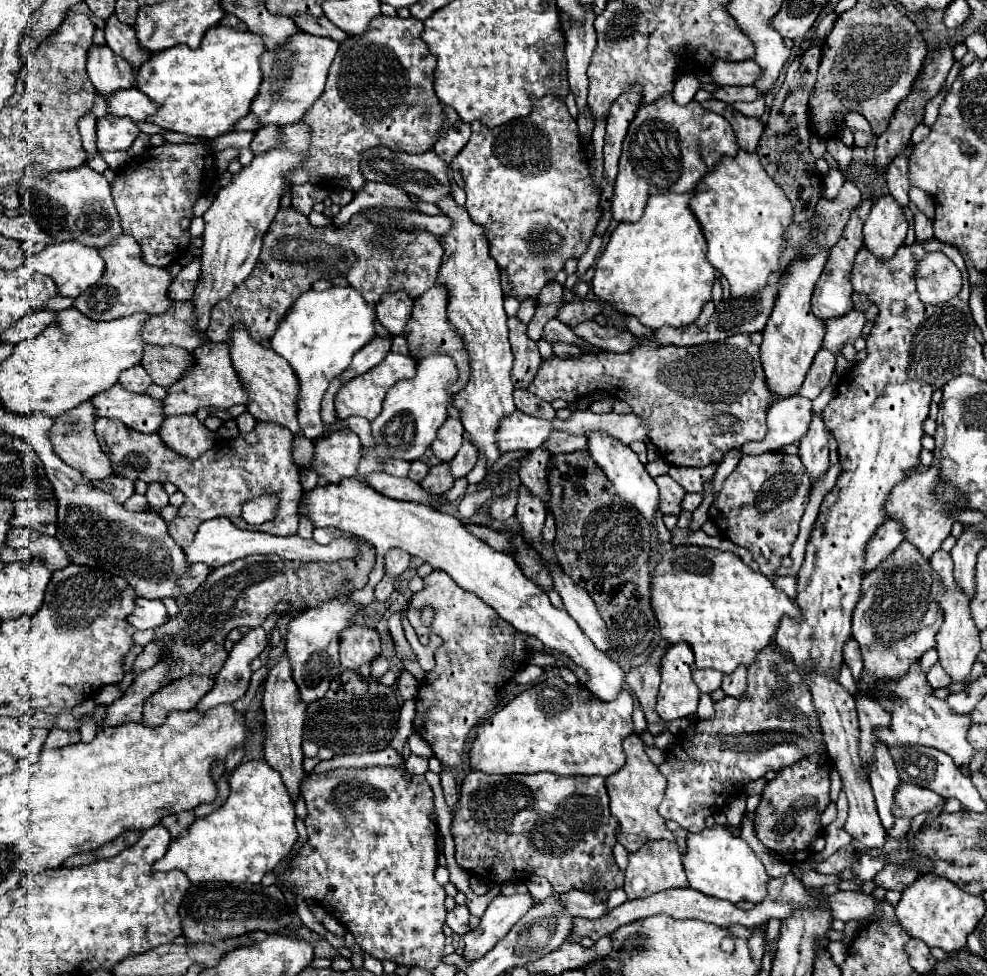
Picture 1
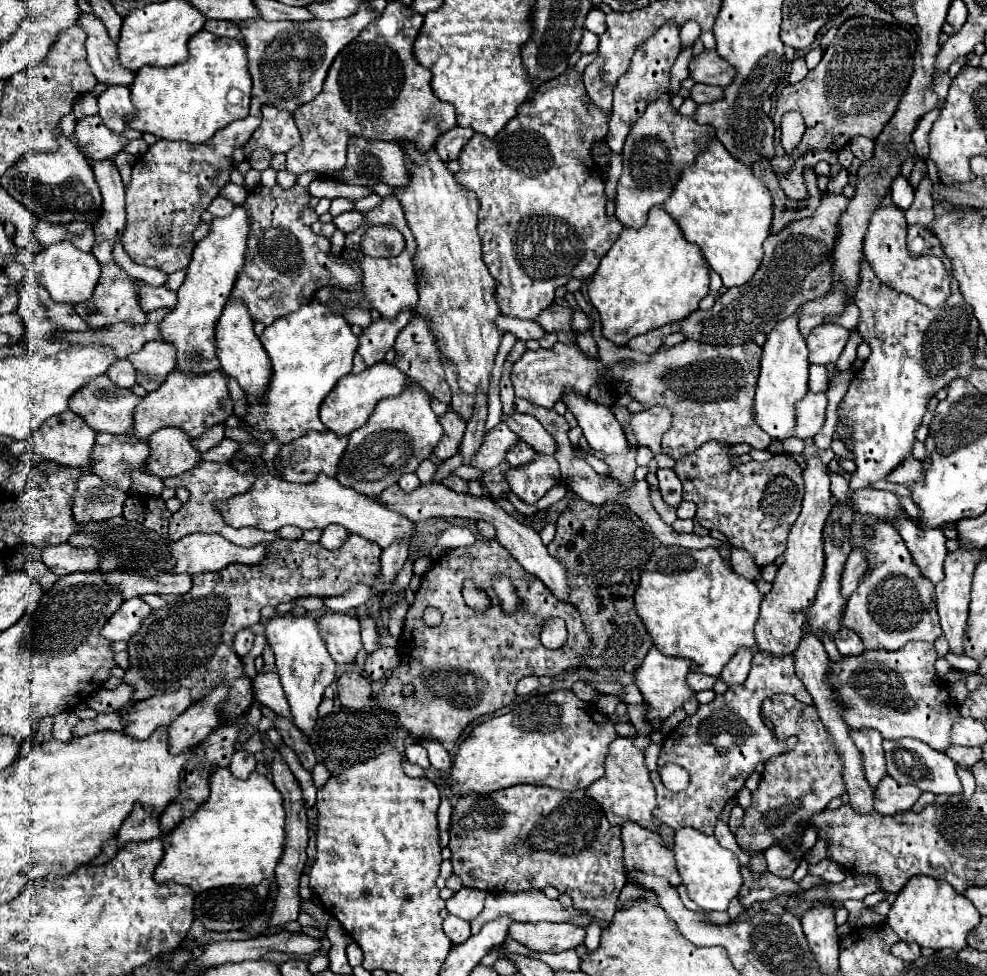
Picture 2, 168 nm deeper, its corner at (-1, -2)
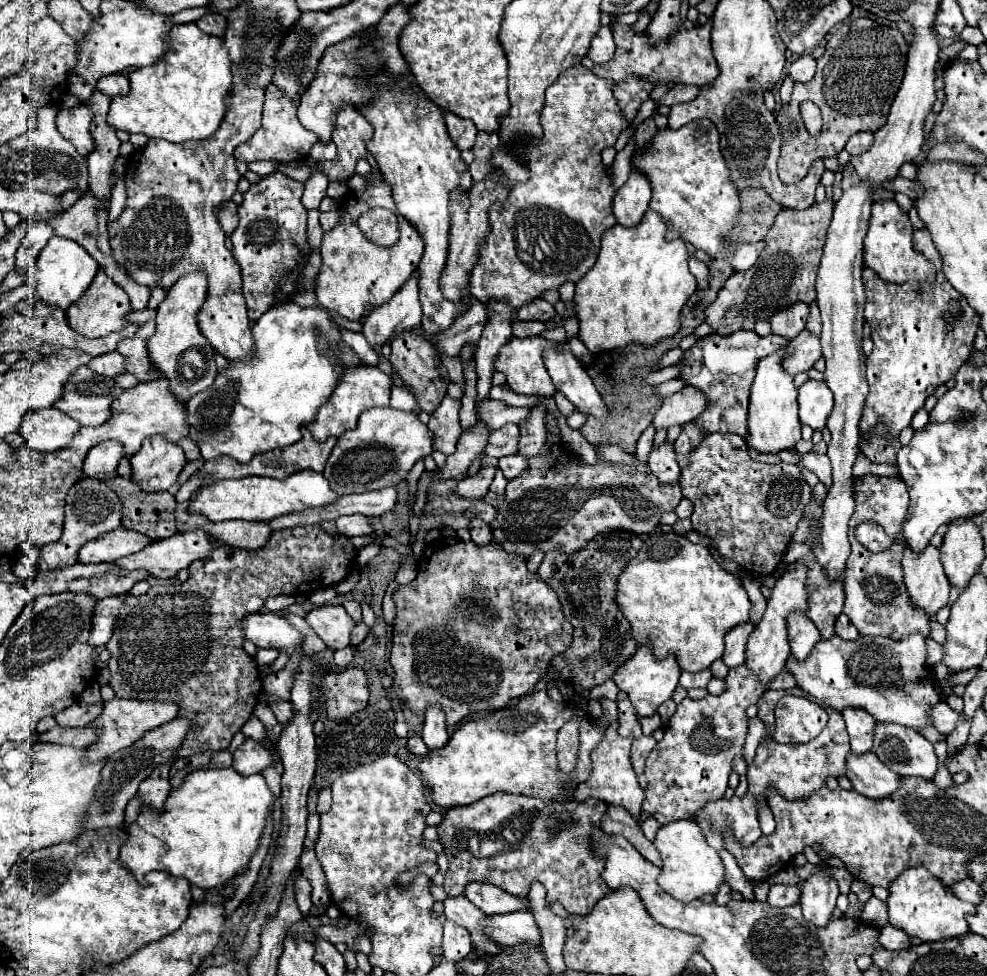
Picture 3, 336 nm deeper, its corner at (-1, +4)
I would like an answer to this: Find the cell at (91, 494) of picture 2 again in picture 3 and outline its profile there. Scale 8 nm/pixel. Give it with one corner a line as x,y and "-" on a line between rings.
81,478
79,482
75,482
67,494
67,506
65,506
65,526
63,526
63,534
59,538
59,542
47,544
41,548
41,558
39,558
39,570
53,570
53,568
63,568
63,566
71,566
77,562
75,552
79,550
79,546
83,546
85,542
97,538
99,534
111,532
115,528
121,526
121,502
115,496
115,492
107,486
107,482
97,480
97,478

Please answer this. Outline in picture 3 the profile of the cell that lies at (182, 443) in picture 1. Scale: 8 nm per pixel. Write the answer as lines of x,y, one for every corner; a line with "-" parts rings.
157,434
143,442
141,450
129,458
133,468
133,480
143,490
167,490
175,484
179,472
187,464
183,448

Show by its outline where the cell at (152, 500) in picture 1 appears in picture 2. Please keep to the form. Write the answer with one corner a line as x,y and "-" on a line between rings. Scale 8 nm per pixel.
143,470
131,472
131,488
139,494
147,494
147,496
161,496
163,490
163,482
157,476
149,476

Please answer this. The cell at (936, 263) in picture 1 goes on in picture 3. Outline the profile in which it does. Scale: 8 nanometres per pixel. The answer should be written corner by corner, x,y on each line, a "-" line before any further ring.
895,200
875,202
871,210
869,232
865,236
865,266
873,268
885,282
923,282
927,286
935,286
935,264
915,250
913,232
907,212
903,212

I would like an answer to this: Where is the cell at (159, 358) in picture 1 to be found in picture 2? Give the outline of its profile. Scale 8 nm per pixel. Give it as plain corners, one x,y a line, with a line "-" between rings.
147,342
139,352
129,356
137,370
137,384
147,392
159,388
167,374
175,368
175,348
167,342

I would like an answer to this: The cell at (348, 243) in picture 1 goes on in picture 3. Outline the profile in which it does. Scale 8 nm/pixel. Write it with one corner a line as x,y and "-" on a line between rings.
273,172
265,176
259,184
253,184
245,194
243,202
239,204
239,226
231,234
233,242
233,256
243,272
243,294
247,300
249,318
257,320
273,306
293,300
297,294
297,286
303,278
303,268
309,264
311,246
307,242
307,208
301,202
303,196
303,182
297,182
281,172

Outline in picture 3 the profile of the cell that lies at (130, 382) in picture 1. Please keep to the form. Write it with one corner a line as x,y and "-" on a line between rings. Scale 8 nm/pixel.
109,352
109,354
103,354
103,356
97,356
93,358
93,362
89,362
89,368
95,370
97,374
103,374
103,376
109,376
109,378
115,378
119,374
125,372
125,356
119,354
119,352

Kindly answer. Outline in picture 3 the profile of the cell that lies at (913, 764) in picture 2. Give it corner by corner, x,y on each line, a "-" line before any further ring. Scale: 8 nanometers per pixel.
905,726
875,728
875,754
881,762
903,776
921,776
931,780
939,768
933,744

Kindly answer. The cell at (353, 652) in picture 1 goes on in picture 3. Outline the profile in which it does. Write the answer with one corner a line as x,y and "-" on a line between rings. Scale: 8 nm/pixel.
343,606
315,608
305,616
305,620
331,650
349,646
349,634
355,628
355,622

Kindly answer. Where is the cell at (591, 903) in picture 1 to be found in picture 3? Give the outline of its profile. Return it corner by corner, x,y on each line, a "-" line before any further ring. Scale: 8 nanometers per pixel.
471,882
471,886
467,886
465,896
479,906
487,916
495,916
495,914
507,914
507,912
519,912
519,910
529,910
529,898
521,898
515,894
509,894
507,890
493,886
493,884
485,884
485,882

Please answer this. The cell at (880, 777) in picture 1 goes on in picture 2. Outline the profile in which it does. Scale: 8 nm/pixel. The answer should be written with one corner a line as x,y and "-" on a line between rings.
851,730
851,738
855,746
863,754
863,772
871,786
877,786
879,780
887,774
885,770
885,754
883,754
883,736
879,732
855,732

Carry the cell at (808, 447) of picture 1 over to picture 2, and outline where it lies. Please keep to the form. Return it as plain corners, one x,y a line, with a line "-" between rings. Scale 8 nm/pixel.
809,458
803,478
803,510
791,526
787,550
783,554
785,564
779,568
771,592
761,602
761,616
755,626
757,650
773,656
793,654
799,646
799,640
803,636
803,612
811,606
811,600
815,600
815,588
819,588
819,580
823,576
823,528
831,514
831,506
835,506
835,498
829,490
829,472
819,458

